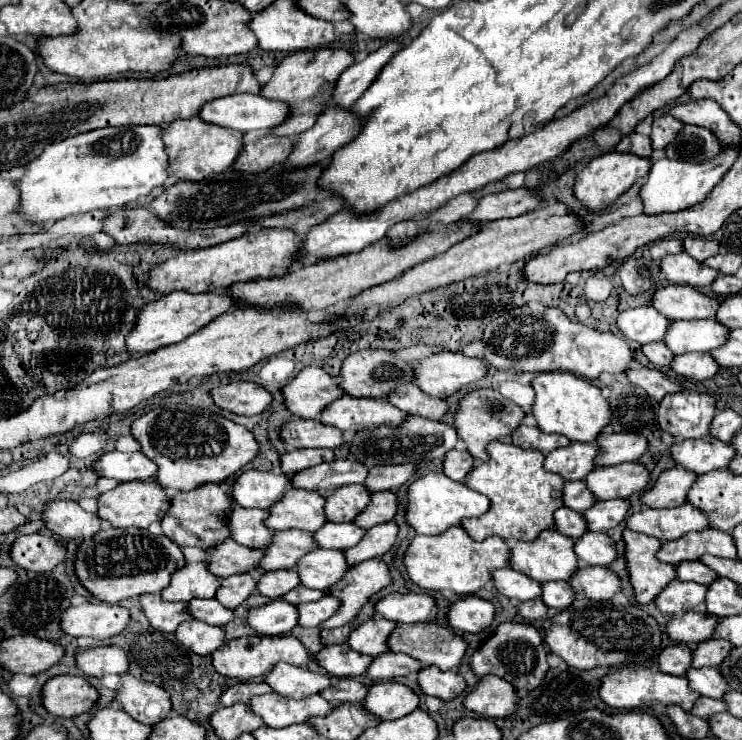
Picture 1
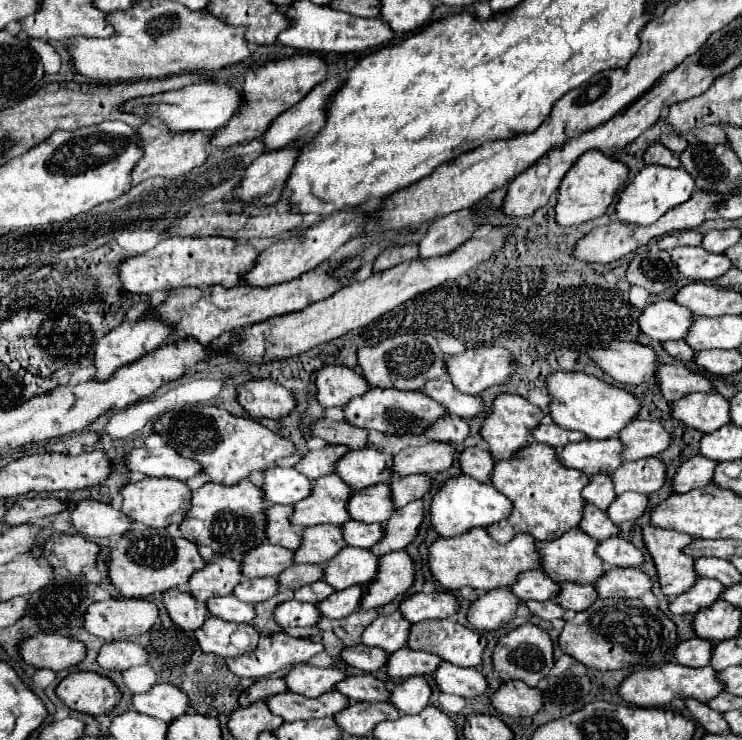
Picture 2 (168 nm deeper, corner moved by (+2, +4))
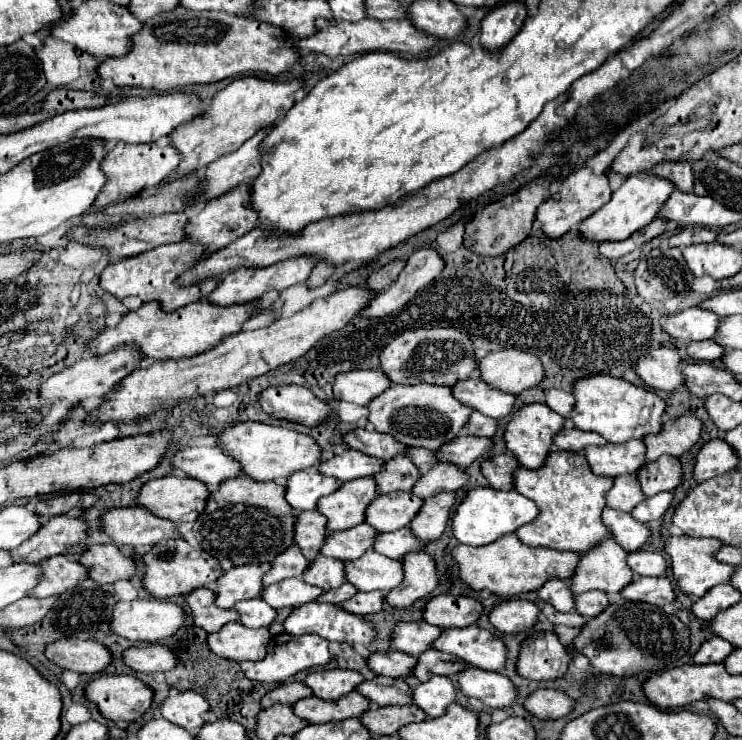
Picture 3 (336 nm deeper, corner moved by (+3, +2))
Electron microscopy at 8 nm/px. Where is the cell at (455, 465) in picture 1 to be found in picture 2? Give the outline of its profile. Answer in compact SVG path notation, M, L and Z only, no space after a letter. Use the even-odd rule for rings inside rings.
M467 447L459 453L459 465L461 473L469 475L477 481L489 481L491 469L493 469L493 459L487 449L477 449L477 447Z

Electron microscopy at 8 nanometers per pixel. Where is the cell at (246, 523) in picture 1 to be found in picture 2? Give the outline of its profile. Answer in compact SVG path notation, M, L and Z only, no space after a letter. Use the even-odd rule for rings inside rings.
M269 505L265 509L267 543L279 545L279 547L285 547L285 549L299 547L299 531L293 529L293 525L289 523L291 511L293 509L289 505Z

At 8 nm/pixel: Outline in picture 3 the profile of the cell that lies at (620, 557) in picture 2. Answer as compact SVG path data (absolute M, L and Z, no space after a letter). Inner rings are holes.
M634 551L634 553L630 553L628 561L630 561L630 569L634 569L634 573L638 573L638 575L660 577L666 571L666 561L660 553Z

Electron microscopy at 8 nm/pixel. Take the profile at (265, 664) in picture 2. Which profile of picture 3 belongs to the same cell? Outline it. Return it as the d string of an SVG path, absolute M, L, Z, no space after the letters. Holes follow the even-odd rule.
M280 633L270 639L268 655L262 661L244 661L242 671L246 677L260 681L260 683L284 683L288 677L294 677L300 671L312 669L312 667L324 667L332 661L332 655L328 651L328 641L318 637L318 635L290 635L290 633Z

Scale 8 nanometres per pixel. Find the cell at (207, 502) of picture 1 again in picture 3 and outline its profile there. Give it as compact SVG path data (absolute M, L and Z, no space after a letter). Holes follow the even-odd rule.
M246 475L236 477L234 481L224 481L218 491L210 495L204 513L196 519L194 537L202 549L218 559L230 559L234 565L246 565L254 561L274 561L276 555L294 545L294 525L296 515L290 503L286 501L286 487L274 481L252 481Z

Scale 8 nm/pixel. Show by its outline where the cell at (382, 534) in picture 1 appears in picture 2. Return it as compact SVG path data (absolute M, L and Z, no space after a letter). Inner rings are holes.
M413 501L407 507L395 511L385 523L383 523L383 539L371 547L373 555L383 555L389 551L405 549L413 537L417 535L417 527L423 519L423 501Z

